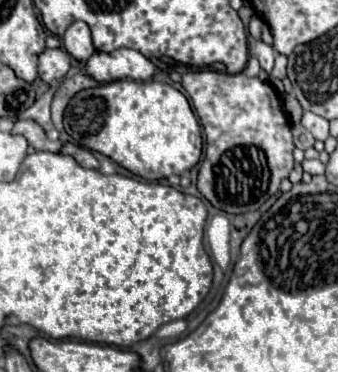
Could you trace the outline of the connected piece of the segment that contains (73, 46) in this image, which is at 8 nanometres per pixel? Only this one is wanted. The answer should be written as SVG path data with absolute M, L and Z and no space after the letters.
M74 21L66 33L64 33L64 49L76 59L76 61L88 61L88 57L94 53L90 27L84 21Z

